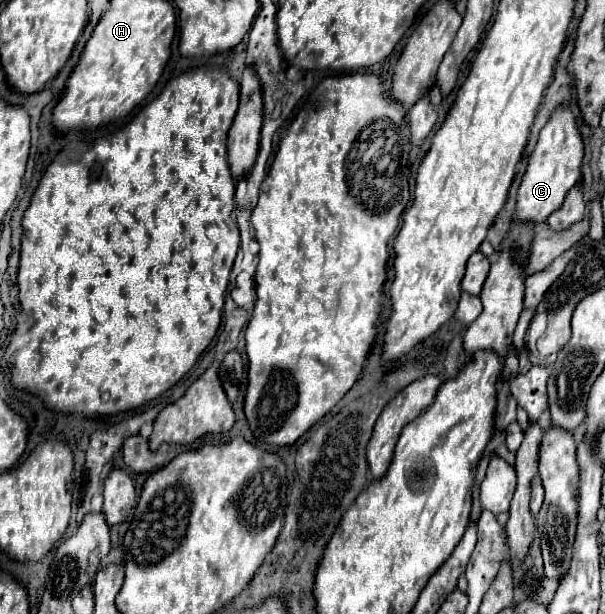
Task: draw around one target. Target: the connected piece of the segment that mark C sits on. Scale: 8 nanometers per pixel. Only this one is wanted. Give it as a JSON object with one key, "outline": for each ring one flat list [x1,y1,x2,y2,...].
{"outline":[[563,105,551,115,549,123,539,133,537,147,529,157,527,171,519,185,515,219,531,221,535,225,545,223,547,217,563,205,569,189,579,183,581,161,583,161,583,139,577,129,577,115,571,113,569,105]]}

